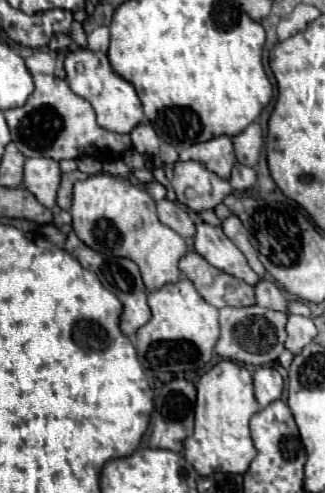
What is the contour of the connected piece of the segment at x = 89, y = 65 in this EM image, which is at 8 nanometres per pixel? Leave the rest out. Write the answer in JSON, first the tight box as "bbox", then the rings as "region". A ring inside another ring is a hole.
{"bbox":[65,49,145,133],"region":[[[77,49],[75,53],[69,51],[65,57],[65,73],[67,73],[67,83],[71,91],[91,103],[91,107],[97,113],[97,123],[101,127],[117,133],[131,133],[131,129],[143,121],[145,115],[133,85],[121,79],[111,69],[105,53],[91,51],[91,49]]]}

